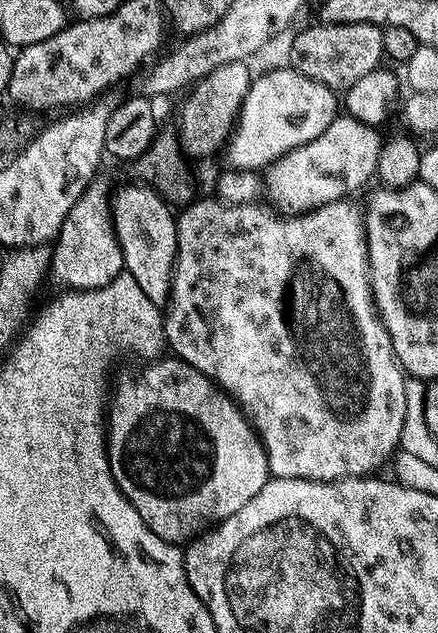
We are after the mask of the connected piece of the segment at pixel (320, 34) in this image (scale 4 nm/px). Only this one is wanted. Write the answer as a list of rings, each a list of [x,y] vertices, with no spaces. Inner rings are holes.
[[[313,22],[293,38],[292,45],[288,48],[287,63],[296,71],[306,74],[306,78],[314,78],[314,82],[322,82],[322,86],[343,94],[350,86],[354,86],[354,82],[381,67],[385,59],[383,33],[383,28],[369,24],[334,26]]]

